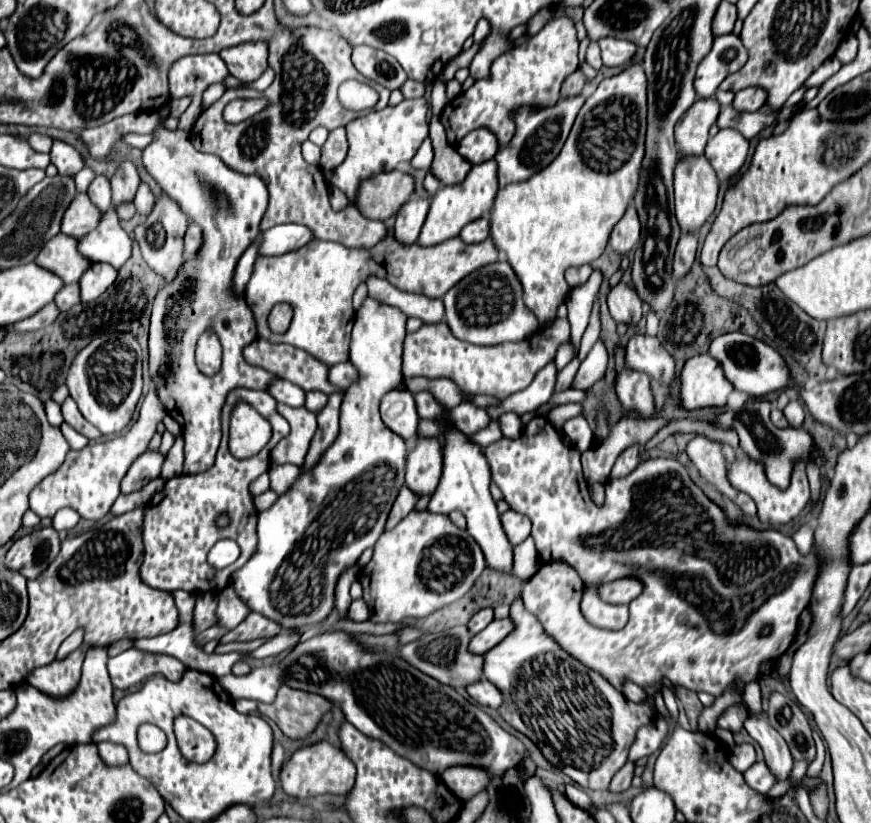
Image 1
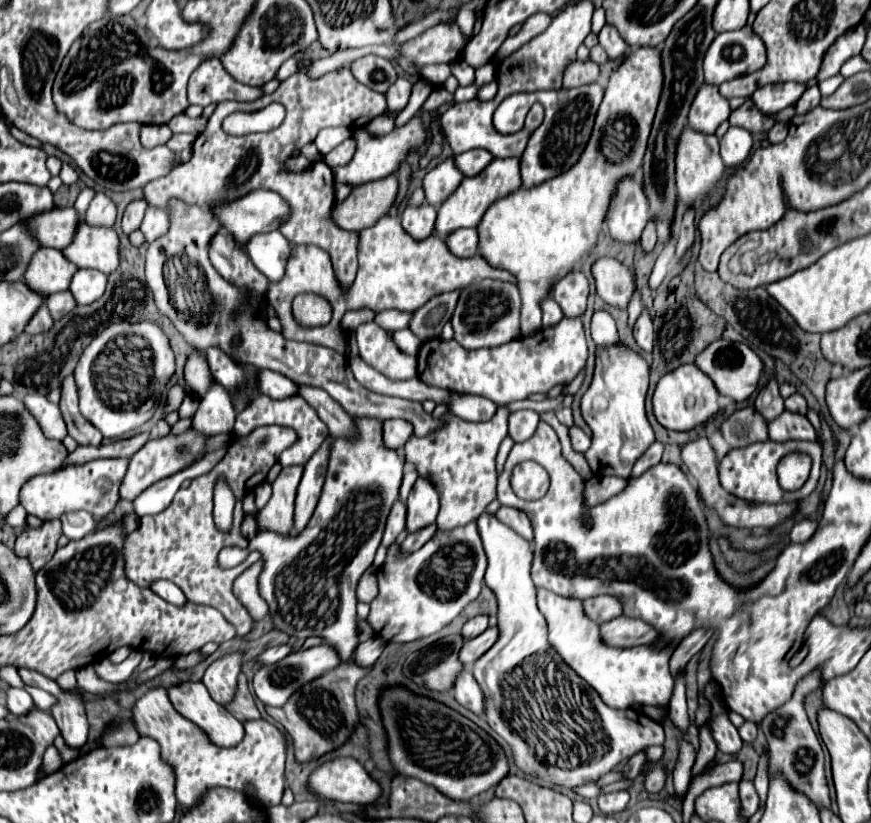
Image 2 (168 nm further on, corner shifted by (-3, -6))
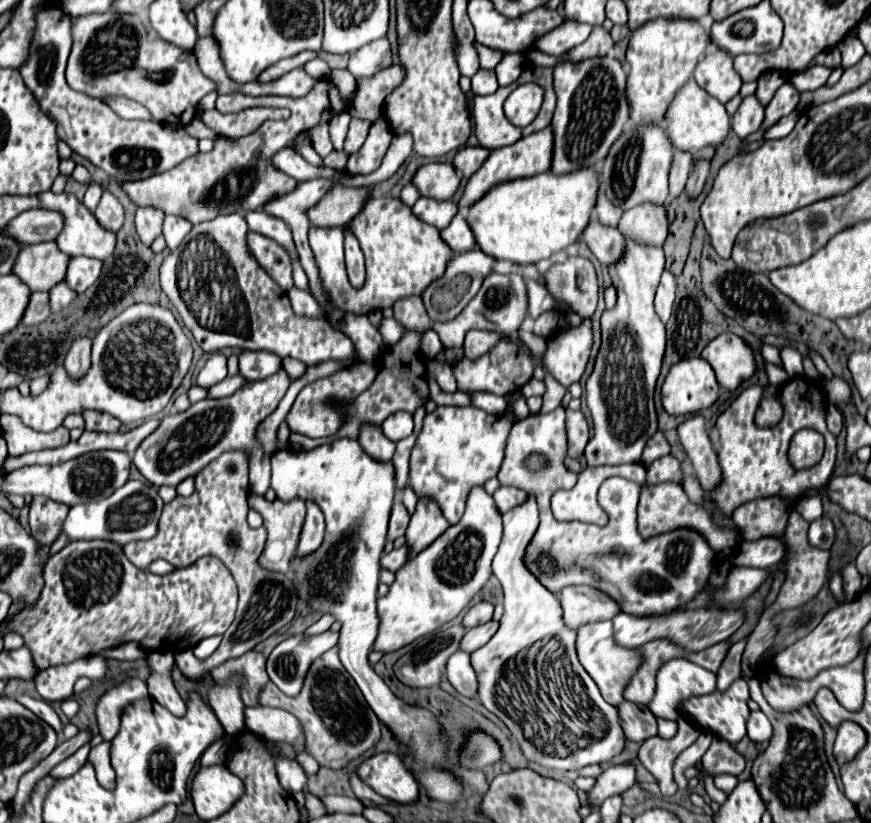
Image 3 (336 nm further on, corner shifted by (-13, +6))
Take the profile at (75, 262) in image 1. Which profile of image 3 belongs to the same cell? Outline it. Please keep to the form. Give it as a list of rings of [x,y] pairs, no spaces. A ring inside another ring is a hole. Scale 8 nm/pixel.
[[[40,242],[24,246],[16,264],[14,274],[24,280],[32,292],[48,292],[56,284],[64,282],[70,256],[60,252],[54,242]]]

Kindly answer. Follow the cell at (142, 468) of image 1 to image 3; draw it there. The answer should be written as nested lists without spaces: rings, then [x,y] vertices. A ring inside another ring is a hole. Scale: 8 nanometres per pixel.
[[[280,372],[264,380],[250,380],[228,398],[200,400],[186,412],[166,416],[162,424],[138,446],[134,466],[154,486],[178,486],[184,478],[196,476],[196,472],[222,452],[242,448],[250,454],[250,490],[262,496],[270,488],[270,458],[264,456],[254,434],[256,426],[276,410],[288,386],[288,374]]]

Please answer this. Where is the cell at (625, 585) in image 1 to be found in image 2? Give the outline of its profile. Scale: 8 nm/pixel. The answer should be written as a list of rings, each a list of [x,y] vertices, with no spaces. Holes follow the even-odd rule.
[[[614,596],[586,598],[586,600],[582,600],[582,606],[584,606],[586,616],[590,616],[590,620],[594,620],[598,624],[622,616],[622,604]]]

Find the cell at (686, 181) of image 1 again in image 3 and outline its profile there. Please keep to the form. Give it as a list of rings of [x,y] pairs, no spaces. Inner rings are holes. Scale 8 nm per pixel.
[[[688,80],[680,92],[676,94],[676,98],[672,100],[668,112],[666,112],[666,132],[670,138],[670,144],[674,150],[680,152],[696,152],[702,150],[706,146],[714,146],[718,148],[730,132],[730,116],[726,112],[726,108],[712,96],[708,96],[694,80]]]

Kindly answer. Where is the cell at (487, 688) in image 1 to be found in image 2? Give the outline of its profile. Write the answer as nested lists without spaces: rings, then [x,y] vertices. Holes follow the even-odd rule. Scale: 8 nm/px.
[[[462,670],[454,682],[454,698],[458,704],[468,708],[474,714],[484,714],[484,696],[478,684],[474,684],[474,676],[470,670]]]

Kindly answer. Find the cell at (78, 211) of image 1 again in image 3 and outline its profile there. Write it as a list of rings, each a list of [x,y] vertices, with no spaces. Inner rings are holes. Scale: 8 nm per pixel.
[[[32,208],[16,216],[6,228],[20,244],[36,244],[44,240],[56,240],[58,234],[64,230],[64,216],[56,210],[46,208]]]

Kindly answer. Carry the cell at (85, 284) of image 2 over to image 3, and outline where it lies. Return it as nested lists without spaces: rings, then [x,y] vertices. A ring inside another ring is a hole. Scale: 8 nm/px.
[[[74,256],[68,264],[68,272],[66,272],[66,282],[72,290],[76,290],[78,294],[88,290],[102,274],[102,262],[94,260],[94,258],[86,258],[86,256]]]

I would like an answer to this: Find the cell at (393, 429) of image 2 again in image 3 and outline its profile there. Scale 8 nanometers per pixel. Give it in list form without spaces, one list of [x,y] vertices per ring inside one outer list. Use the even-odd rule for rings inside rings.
[[[396,412],[392,416],[388,416],[388,420],[382,422],[382,430],[386,434],[386,438],[390,438],[392,442],[398,442],[406,436],[412,434],[414,422],[412,422],[412,414],[408,412]]]

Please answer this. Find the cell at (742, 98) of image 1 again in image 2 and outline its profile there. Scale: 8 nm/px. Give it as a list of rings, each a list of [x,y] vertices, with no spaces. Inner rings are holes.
[[[770,84],[770,86],[762,86],[752,94],[754,104],[758,106],[760,112],[770,114],[770,112],[778,112],[784,110],[788,106],[792,106],[794,102],[800,100],[800,96],[804,94],[806,84]]]

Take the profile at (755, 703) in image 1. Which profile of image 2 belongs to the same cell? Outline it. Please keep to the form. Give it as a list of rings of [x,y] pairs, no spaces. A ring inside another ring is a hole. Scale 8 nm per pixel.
[[[767,748],[759,758],[757,773],[754,778],[754,785],[760,797],[760,807],[762,807],[766,803],[768,787],[769,787]]]

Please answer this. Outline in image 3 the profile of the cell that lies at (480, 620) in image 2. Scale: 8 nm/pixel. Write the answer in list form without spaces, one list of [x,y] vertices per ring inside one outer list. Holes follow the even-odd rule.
[[[478,602],[466,612],[462,626],[468,630],[468,628],[474,628],[474,626],[486,624],[486,622],[492,620],[492,614],[494,614],[494,606],[490,602]]]

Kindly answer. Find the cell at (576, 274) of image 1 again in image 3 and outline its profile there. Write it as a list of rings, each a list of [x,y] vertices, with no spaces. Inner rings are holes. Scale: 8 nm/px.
[[[572,256],[566,262],[554,264],[546,274],[544,274],[544,286],[550,290],[550,294],[566,304],[572,306],[572,310],[576,314],[580,314],[582,318],[590,318],[596,310],[596,302],[598,302],[598,276],[596,270],[592,266],[592,262],[588,258],[582,256]]]

